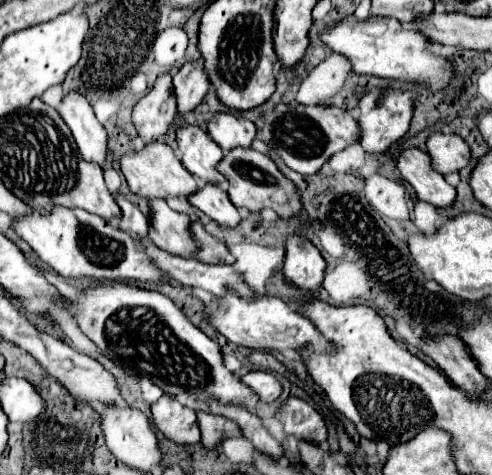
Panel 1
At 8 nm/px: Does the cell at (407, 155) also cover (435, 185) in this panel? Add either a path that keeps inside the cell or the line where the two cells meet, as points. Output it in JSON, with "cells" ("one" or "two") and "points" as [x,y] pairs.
{"cells":"one","points":[[424,169]]}

